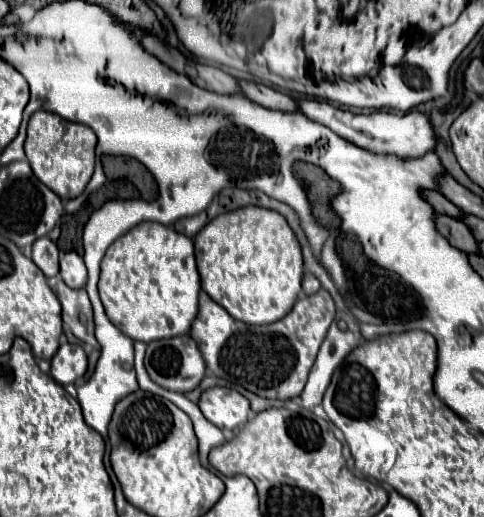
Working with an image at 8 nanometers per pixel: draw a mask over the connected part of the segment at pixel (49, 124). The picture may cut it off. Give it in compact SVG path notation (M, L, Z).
M36 111L28 121L28 137L24 143L28 163L34 175L60 199L68 201L84 191L96 163L94 147L96 147L94 131L80 123L70 123L48 111Z

